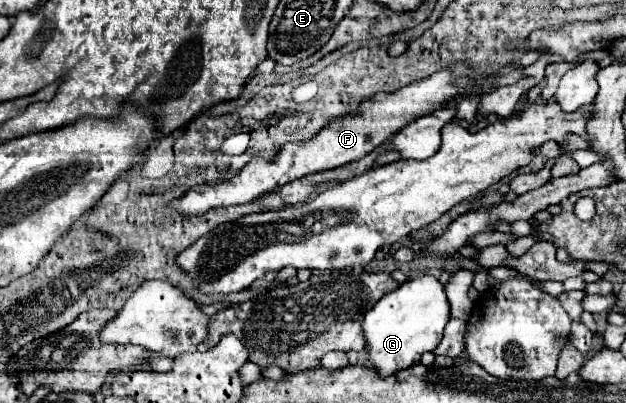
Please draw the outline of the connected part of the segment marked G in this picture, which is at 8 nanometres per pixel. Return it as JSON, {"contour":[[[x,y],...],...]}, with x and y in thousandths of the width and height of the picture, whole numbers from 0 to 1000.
{"contour":[[[690,682],[645,697],[633,722],[613,732],[581,787],[581,831],[591,901],[607,935],[652,916],[668,901],[674,876],[693,871],[719,792],[719,752],[706,702]]]}

